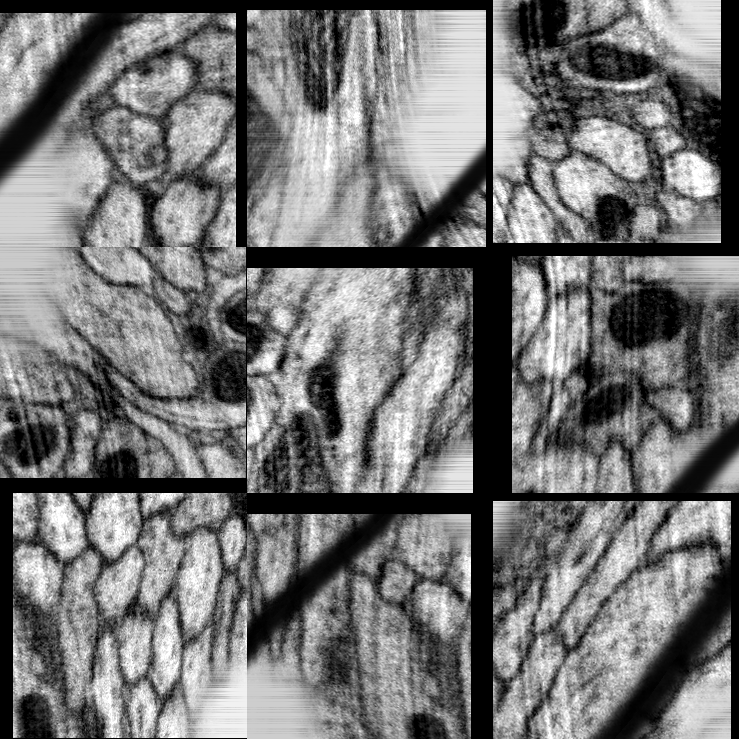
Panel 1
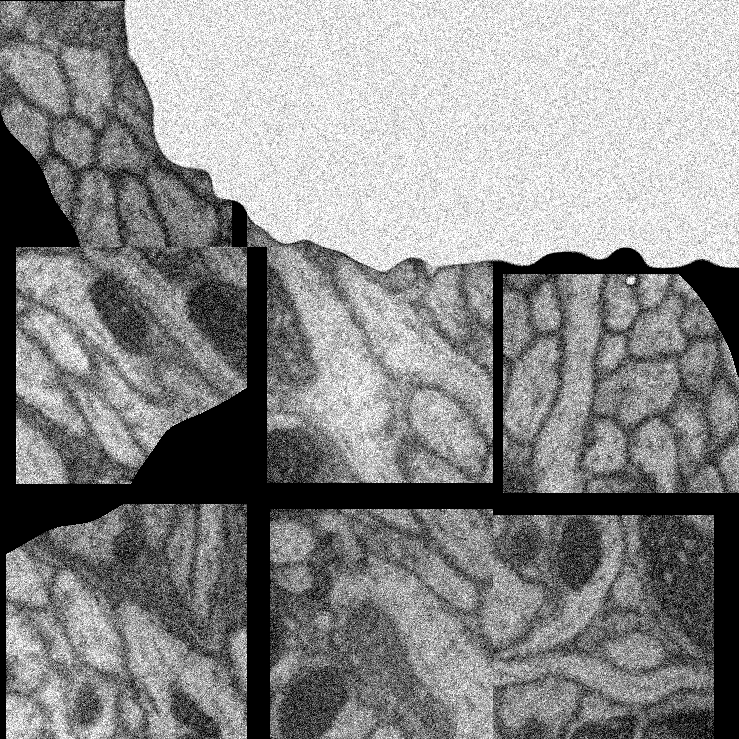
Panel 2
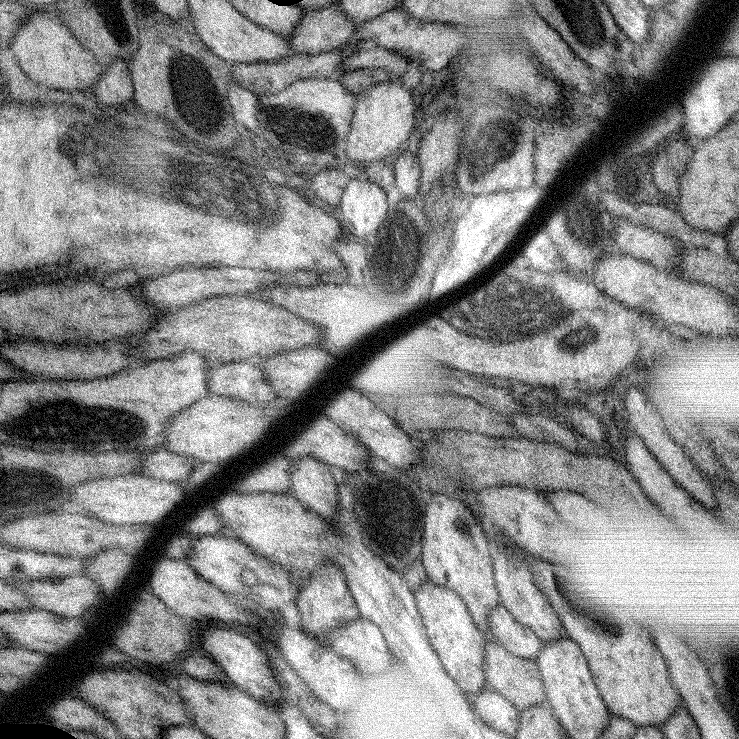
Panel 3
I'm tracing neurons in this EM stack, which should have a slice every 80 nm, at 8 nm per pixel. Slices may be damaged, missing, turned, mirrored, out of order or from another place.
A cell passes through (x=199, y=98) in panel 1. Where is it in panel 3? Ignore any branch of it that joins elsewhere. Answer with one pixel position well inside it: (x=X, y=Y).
(x=335, y=681)

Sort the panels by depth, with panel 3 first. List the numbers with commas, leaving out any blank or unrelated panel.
3, 2, 1

